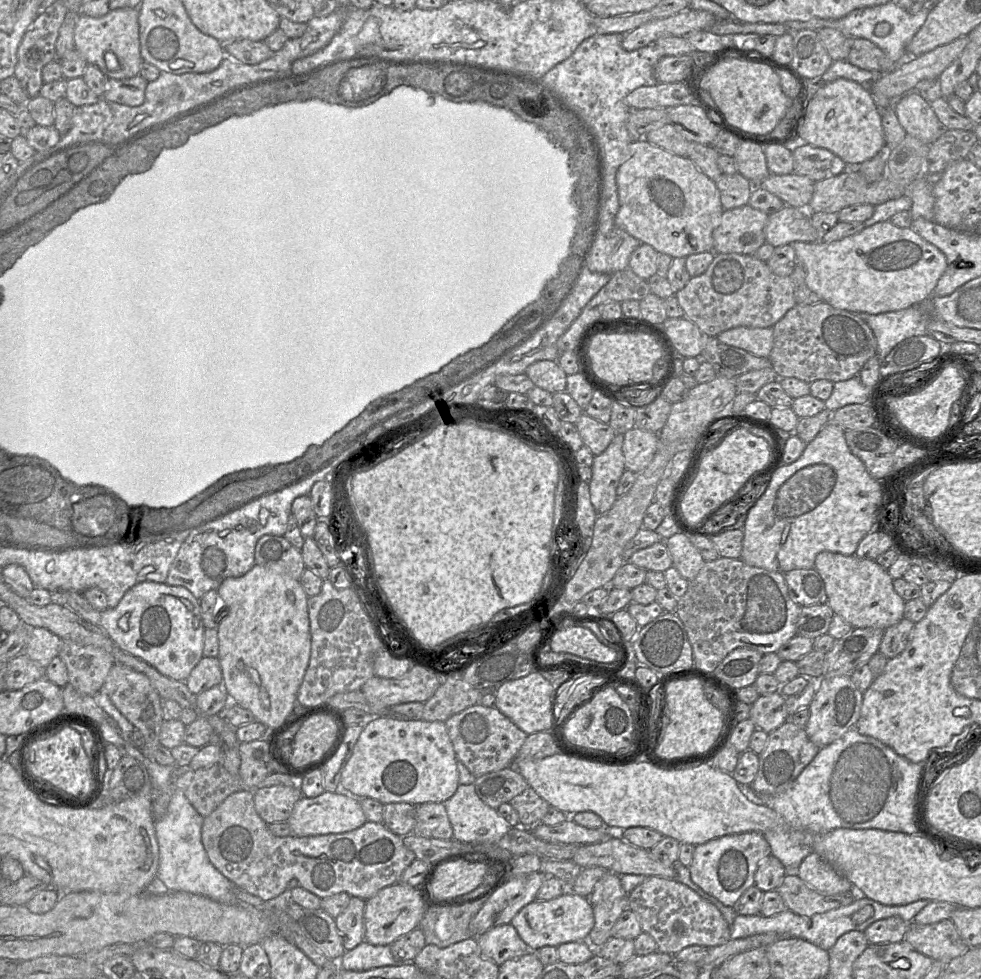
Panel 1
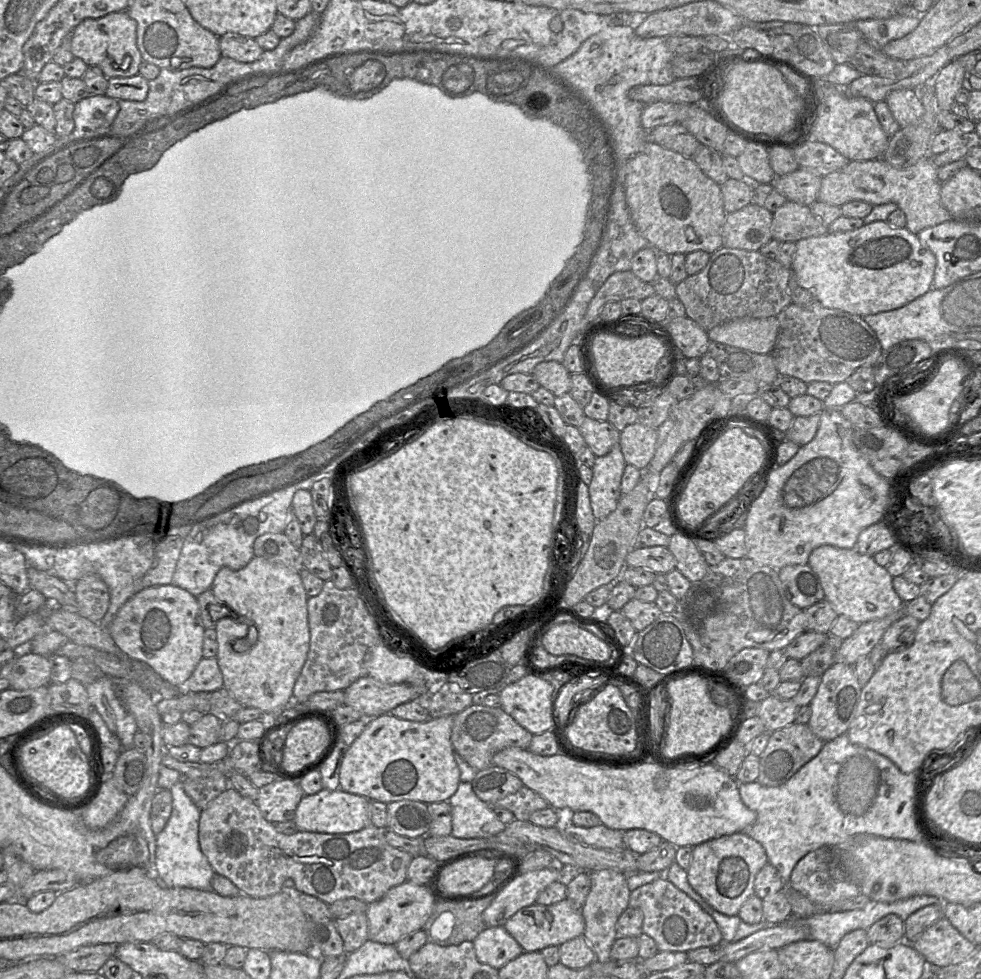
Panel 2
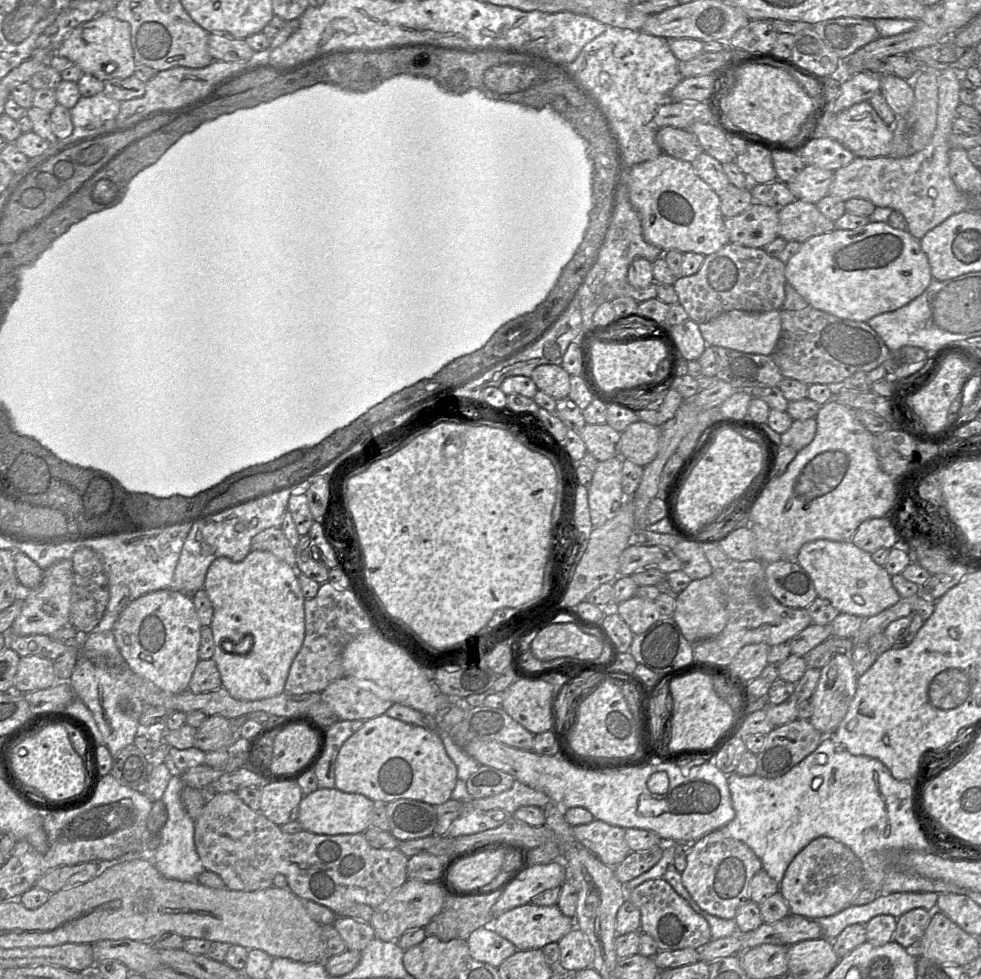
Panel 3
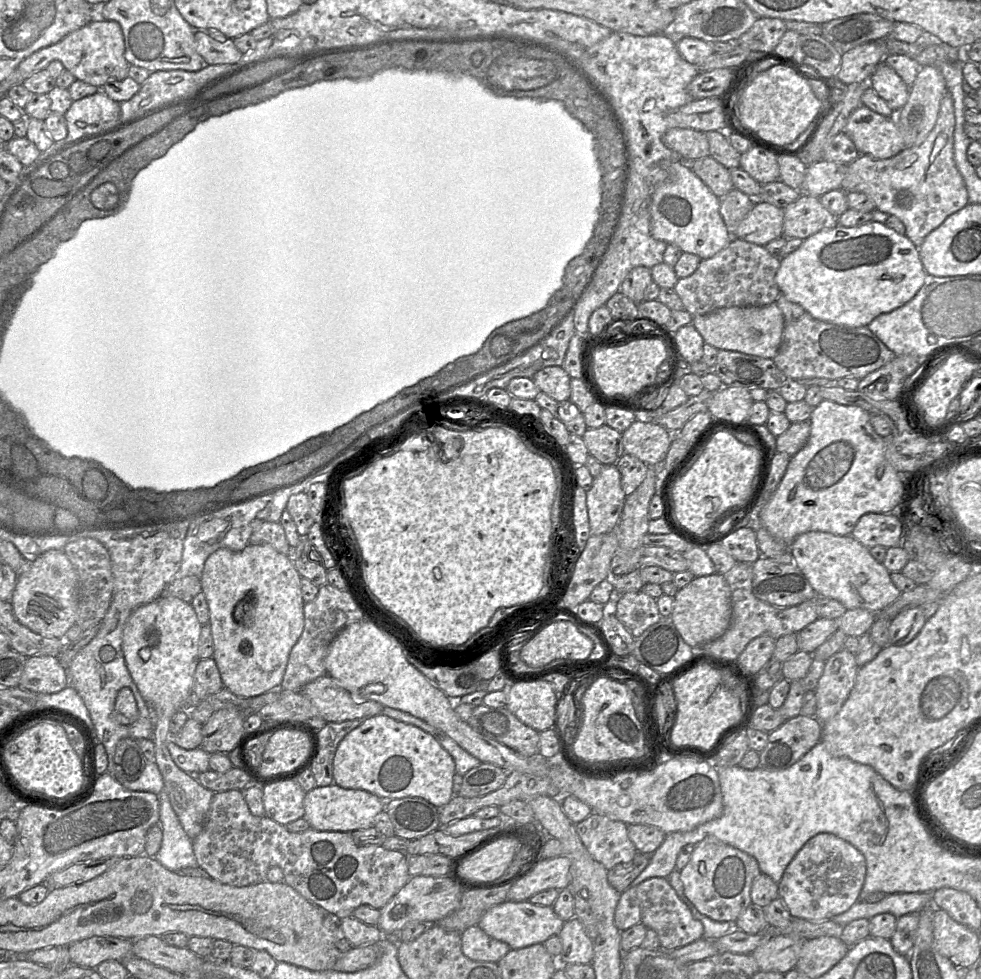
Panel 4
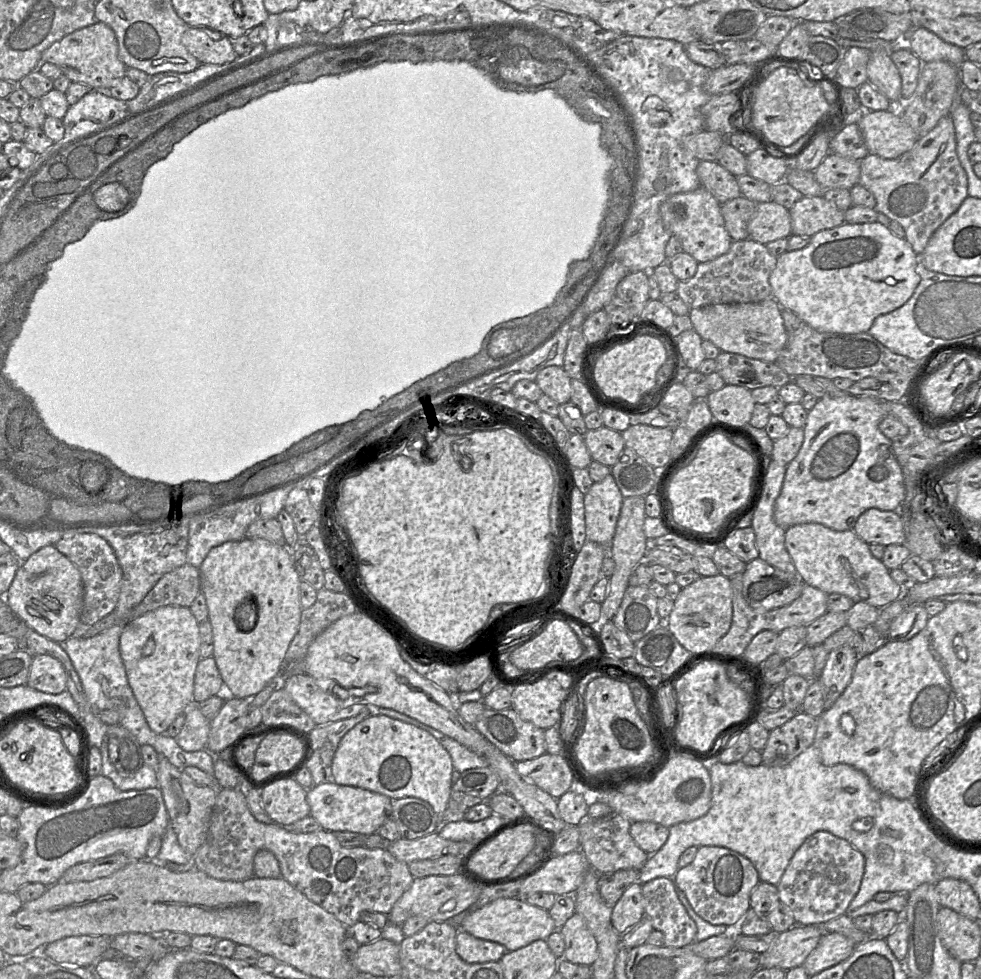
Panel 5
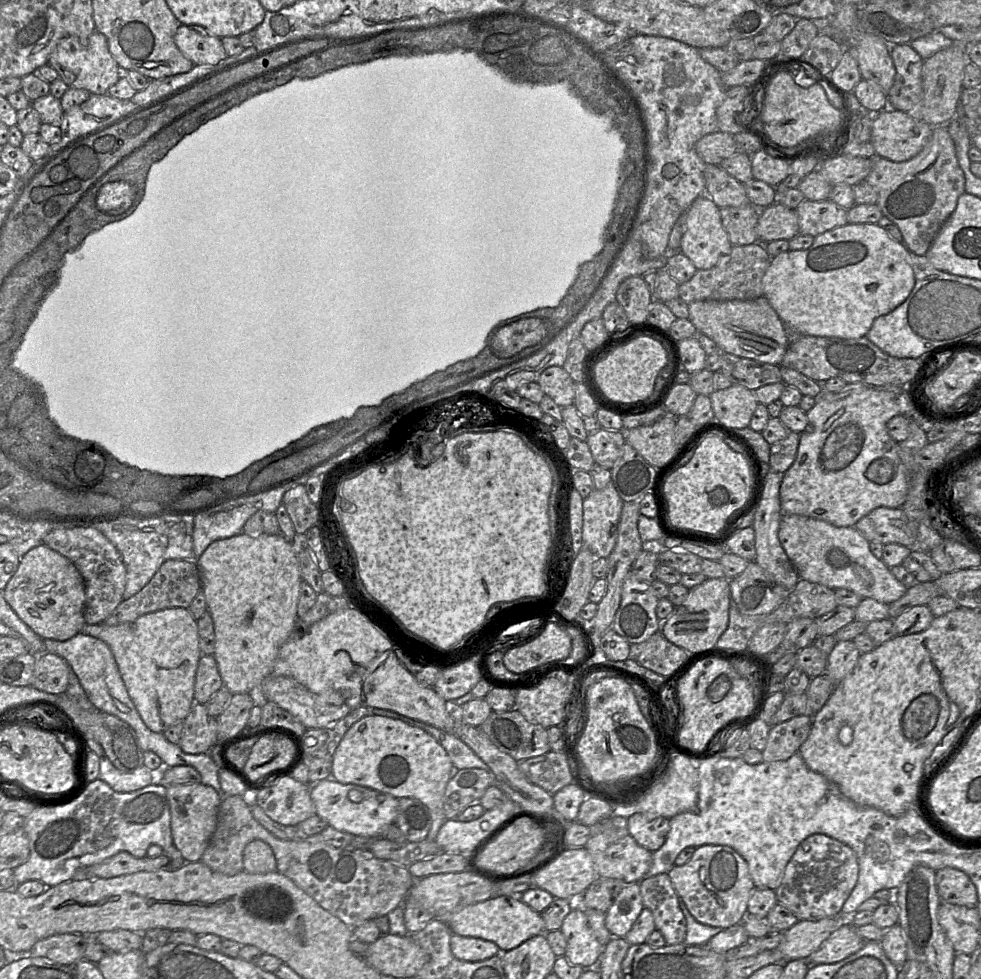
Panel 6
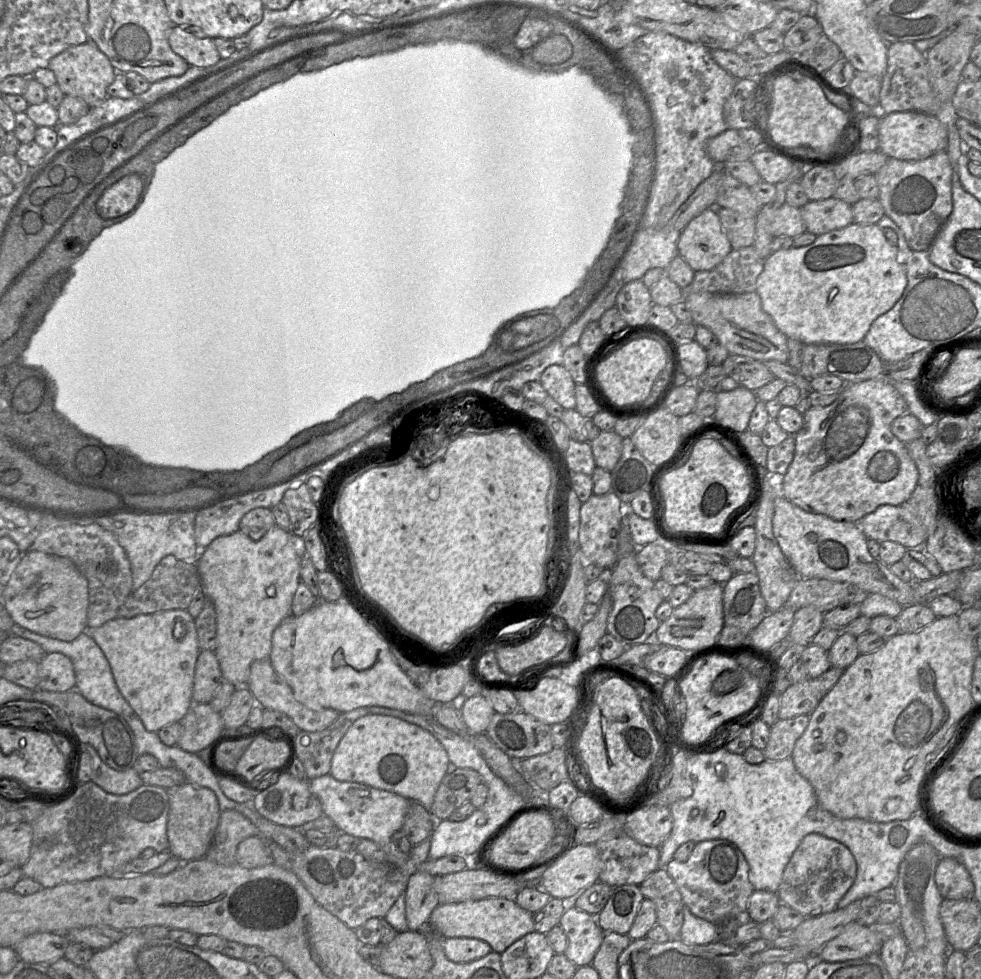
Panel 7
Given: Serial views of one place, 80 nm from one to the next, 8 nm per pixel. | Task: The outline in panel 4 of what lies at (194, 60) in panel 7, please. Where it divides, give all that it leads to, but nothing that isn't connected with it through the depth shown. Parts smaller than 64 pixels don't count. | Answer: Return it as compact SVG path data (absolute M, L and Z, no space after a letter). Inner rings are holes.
M202 30L195 31L194 39L197 52L208 65L237 63L243 56L236 48L233 39L218 41Z

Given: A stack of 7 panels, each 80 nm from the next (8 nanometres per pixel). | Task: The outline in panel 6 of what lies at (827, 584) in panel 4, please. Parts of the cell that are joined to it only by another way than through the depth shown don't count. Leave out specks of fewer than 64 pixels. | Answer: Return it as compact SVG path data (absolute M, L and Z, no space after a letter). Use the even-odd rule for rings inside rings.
M783 514L778 537L800 579L833 590L848 589L862 598L873 598L888 605L907 591L890 568L871 553L869 541L855 527L838 527L807 516Z

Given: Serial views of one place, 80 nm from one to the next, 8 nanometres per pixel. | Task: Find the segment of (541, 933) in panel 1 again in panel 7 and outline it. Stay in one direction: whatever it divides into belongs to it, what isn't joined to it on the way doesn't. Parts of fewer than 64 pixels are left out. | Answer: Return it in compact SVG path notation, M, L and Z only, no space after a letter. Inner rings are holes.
M487 898L460 903L439 904L431 913L429 926L443 938L477 938L487 942L493 951L504 952L524 935L535 931L533 914L517 905L514 899Z

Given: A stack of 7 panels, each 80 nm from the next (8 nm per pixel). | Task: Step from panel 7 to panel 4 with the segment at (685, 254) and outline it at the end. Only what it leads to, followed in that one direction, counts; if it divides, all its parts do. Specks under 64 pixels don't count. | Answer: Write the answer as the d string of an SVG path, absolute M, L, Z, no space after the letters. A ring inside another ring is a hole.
M684 161L671 164L669 178L652 194L650 231L655 239L674 244L682 252L697 255L702 260L712 258L733 239L720 214L720 198Z

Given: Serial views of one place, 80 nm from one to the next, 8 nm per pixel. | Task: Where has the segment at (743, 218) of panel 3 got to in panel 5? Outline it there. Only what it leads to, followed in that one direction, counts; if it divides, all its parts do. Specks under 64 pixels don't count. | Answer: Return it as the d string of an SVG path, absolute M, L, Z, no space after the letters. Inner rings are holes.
M774 202L757 203L748 224L749 239L766 245L792 235L791 217L788 209Z

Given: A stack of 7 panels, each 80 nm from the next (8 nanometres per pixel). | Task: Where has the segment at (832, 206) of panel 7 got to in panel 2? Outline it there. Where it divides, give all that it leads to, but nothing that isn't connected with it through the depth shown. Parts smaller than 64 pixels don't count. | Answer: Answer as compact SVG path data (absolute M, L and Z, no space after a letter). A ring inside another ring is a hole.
M787 201L775 212L771 225L772 238L780 242L797 242L828 233L825 226L811 211L810 206Z

